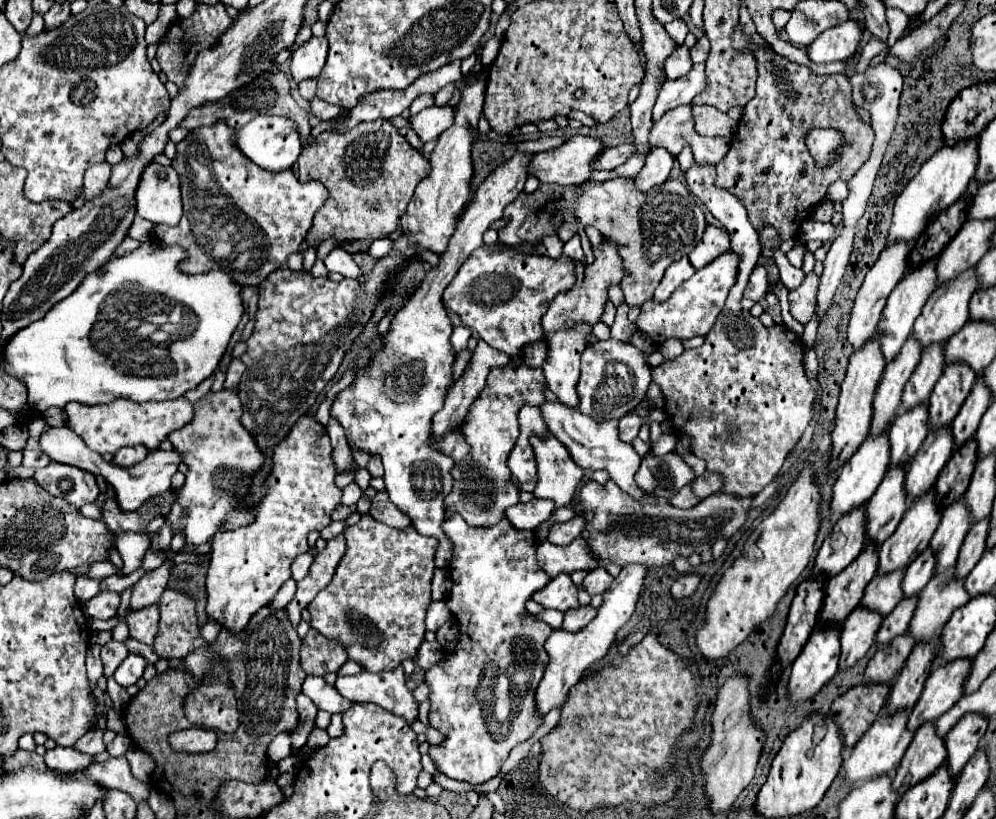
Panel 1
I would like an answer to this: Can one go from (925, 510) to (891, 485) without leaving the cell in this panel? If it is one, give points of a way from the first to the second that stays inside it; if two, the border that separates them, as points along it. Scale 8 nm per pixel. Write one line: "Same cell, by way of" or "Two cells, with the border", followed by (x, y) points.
Two cells, with the border (878, 548), (895, 532), (910, 503)

